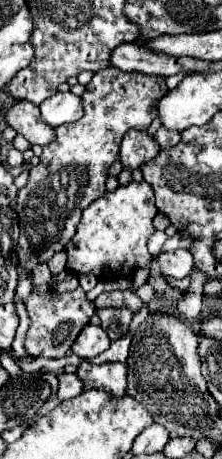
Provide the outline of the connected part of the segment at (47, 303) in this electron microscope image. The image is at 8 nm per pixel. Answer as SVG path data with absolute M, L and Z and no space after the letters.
M83 288L65 292L65 294L55 294L55 292L35 294L35 292L31 292L31 296L25 302L25 308L31 318L27 338L25 338L25 348L33 358L37 358L37 356L63 358L67 354L67 350L73 346L81 328L95 314L95 304L87 300Z

